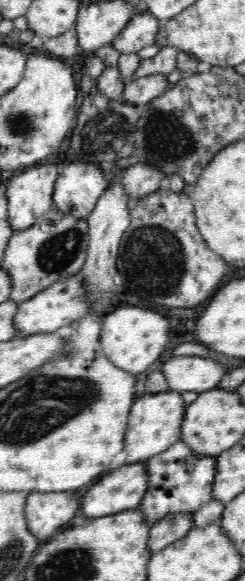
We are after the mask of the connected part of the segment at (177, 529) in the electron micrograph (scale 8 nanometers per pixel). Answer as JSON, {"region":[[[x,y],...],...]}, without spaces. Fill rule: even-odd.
{"region":[[[193,513],[166,515],[166,518],[160,519],[151,526],[147,543],[148,551],[151,555],[162,551],[170,543],[186,537],[194,526]]]}

